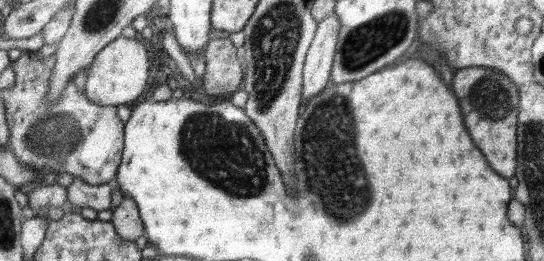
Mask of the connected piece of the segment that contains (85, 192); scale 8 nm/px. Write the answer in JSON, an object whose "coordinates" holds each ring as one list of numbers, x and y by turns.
{"coordinates":[[74,178,66,190,69,203,75,207,90,207,98,212,111,207,112,190,108,184,89,185,82,179]]}

